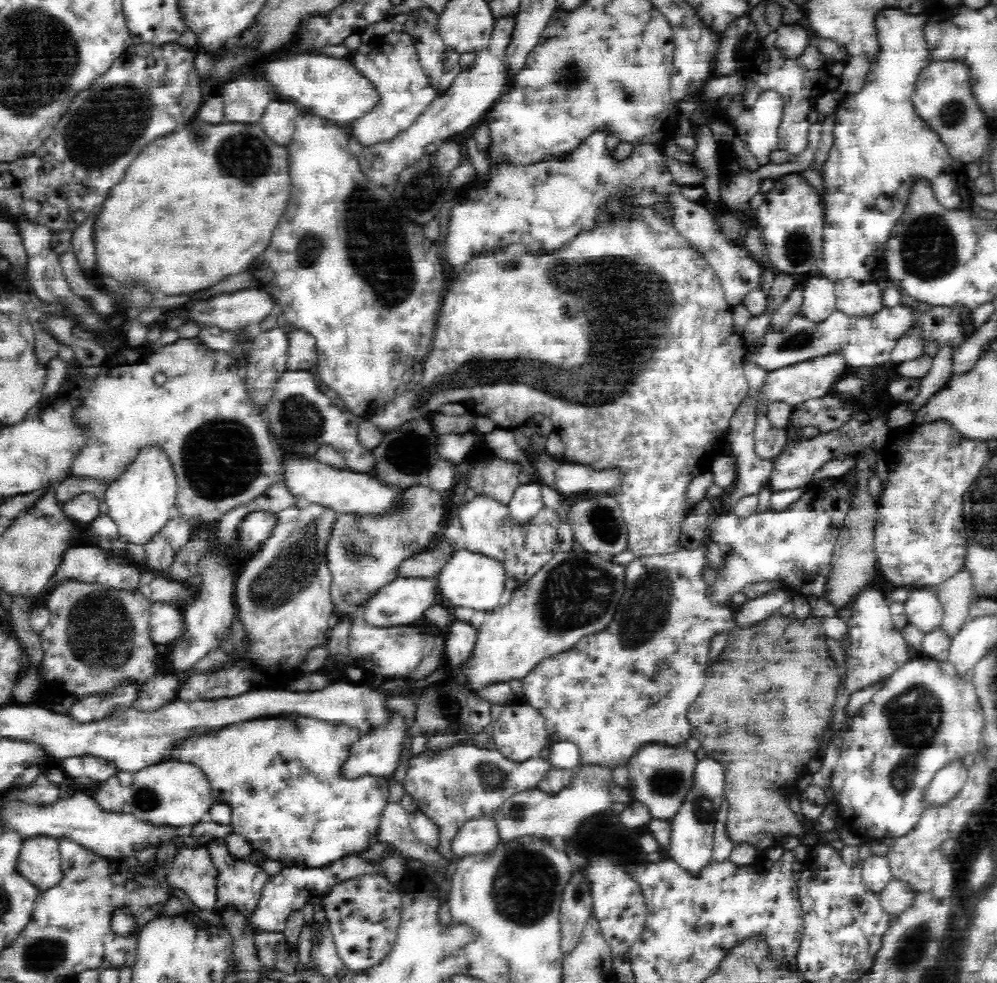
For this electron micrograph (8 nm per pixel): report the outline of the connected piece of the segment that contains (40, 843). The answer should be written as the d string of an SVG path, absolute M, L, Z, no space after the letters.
M44 835L22 839L17 871L40 891L60 882L59 841Z

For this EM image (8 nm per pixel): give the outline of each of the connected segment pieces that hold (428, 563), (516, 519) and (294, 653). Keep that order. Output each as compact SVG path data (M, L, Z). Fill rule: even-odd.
M442 539L435 549L406 558L396 568L396 577L430 579L440 572L452 552L449 543Z
M537 481L521 484L516 488L507 505L514 523L524 525L539 514L540 508L544 506L541 491L542 484Z
M310 503L302 507L293 522L285 527L279 523L274 526L270 538L236 580L239 620L252 637L249 659L213 675L192 675L180 685L176 700L215 701L252 690L282 690L284 682L298 677L294 670L302 656L329 640L328 620L335 606L331 597L333 576L328 567L328 547L339 518L336 511Z

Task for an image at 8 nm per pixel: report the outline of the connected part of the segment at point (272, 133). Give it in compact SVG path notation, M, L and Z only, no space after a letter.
M274 96L260 120L263 129L276 143L289 145L294 130L294 120L302 110L295 103Z

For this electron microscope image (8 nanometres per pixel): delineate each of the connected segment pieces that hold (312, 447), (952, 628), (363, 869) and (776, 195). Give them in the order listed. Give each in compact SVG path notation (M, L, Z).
M287 370L280 375L264 414L275 455L286 468L290 460L315 457L320 449L328 447L344 458L348 470L371 475L373 460L370 451L362 449L356 439L360 418L338 408L324 392L320 392L324 390L320 386L311 370Z
M964 567L952 578L937 585L934 591L943 606L940 628L951 637L969 618L968 602L974 597L972 573Z
M359 854L344 856L342 860L324 868L282 867L280 872L268 875L264 881L260 898L258 898L254 910L247 914L245 928L248 929L248 933L255 936L283 932L287 916L296 910L301 910L306 900L311 901L316 897L326 895L333 886L345 880L371 873L384 874L378 861L365 861Z
M798 173L778 177L774 182L773 188L765 192L763 203L755 210L757 226L762 228L762 240L773 272L784 273L799 280L808 274L817 274L820 272L818 258L822 250L824 224L822 204L817 189L805 180L800 180Z

